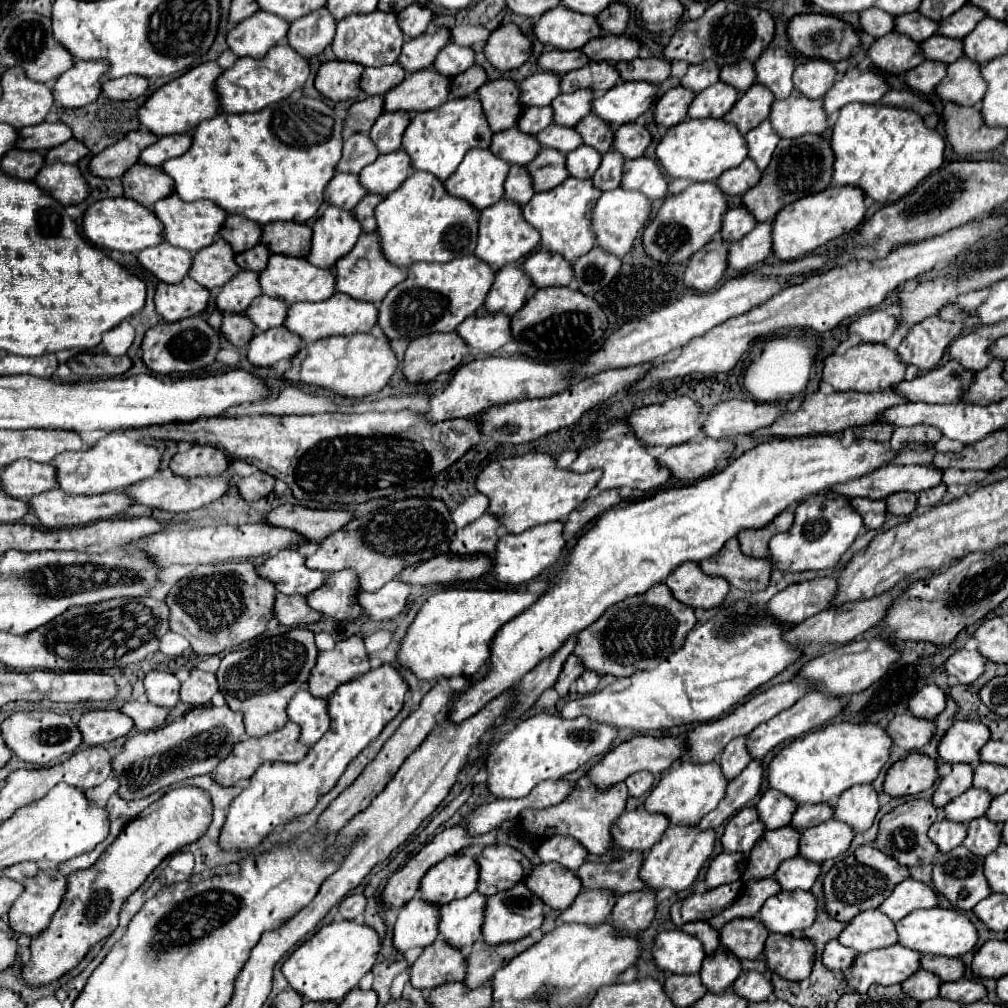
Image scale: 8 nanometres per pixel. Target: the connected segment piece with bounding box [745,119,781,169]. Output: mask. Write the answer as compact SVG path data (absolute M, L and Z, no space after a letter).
M769 119L763 121L759 127L751 129L747 135L747 145L749 145L749 157L757 163L759 169L765 169L771 161L771 155L777 147L777 143L781 141L781 137L773 131Z

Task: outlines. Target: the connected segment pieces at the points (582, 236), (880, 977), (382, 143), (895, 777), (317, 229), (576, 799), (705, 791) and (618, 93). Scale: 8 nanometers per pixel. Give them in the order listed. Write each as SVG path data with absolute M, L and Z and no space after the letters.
M567 177L555 189L545 193L535 193L533 199L527 205L523 205L525 219L541 233L541 245L545 245L549 251L561 253L567 261L573 261L595 247L591 215L599 197L601 197L601 191L593 187L591 179Z
M895 943L885 949L875 949L875 951L857 955L851 967L853 977L847 979L847 985L853 991L863 993L873 983L879 983L879 985L903 983L919 967L921 967L921 955L917 955L917 951L909 951L907 947L901 947L899 943Z
M391 111L391 113L383 113L375 125L371 127L369 135L375 141L375 145L379 147L381 153L391 153L401 149L401 139L403 133L409 125L409 113L407 111Z
M909 753L905 759L897 761L889 771L883 791L891 797L915 795L933 787L937 773L937 759L923 753Z
M329 205L313 225L313 245L307 255L309 263L317 267L333 267L337 259L349 253L361 235L357 217L341 207Z
M587 781L587 787L579 787L575 789L569 799L565 799L563 803L559 805L553 805L553 807L545 807L545 809L525 809L521 811L519 819L521 819L521 825L519 829L529 833L531 837L551 837L551 835L569 835L569 837L575 837L579 843L585 845L585 849L593 855L603 855L605 851L609 851L609 847L613 847L613 837L611 837L611 827L613 827L613 819L617 819L623 811L625 811L625 805L627 805L627 787L625 783L615 783L611 785L609 789L599 789L595 785L589 785Z
M683 761L661 777L659 785L649 793L643 807L647 811L657 811L657 813L667 815L671 819L671 823L675 823L675 825L679 825L679 823L695 825L701 821L703 815L707 815L709 811L713 811L717 807L717 803L725 797L727 785L729 785L729 781L725 779L721 765L717 761L711 761L711 763Z
M621 81L605 95L593 99L593 113L619 127L641 117L657 99L657 85L645 81Z

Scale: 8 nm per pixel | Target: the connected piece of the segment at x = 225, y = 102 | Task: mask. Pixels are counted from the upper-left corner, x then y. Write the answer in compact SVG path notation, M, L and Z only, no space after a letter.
M277 43L265 57L253 59L253 57L239 57L237 63L223 71L223 75L217 79L217 93L219 103L225 113L255 113L263 107L277 103L285 97L289 97L293 91L301 89L309 77L309 61L301 57L293 47L287 43Z

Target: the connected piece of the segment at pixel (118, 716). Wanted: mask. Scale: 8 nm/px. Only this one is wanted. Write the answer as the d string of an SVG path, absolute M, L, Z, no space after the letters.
M89 711L81 715L77 727L81 731L83 745L99 747L127 735L133 721L121 711Z

